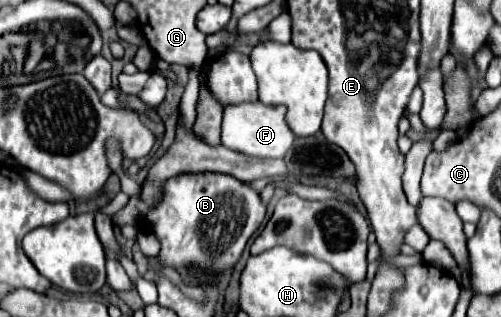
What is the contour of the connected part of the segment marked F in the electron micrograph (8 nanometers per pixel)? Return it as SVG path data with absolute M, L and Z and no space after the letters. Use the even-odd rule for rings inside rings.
M260 101L226 105L222 121L222 145L252 157L284 157L290 149L290 143L294 143L294 133L290 131L284 115L284 105L264 105Z

